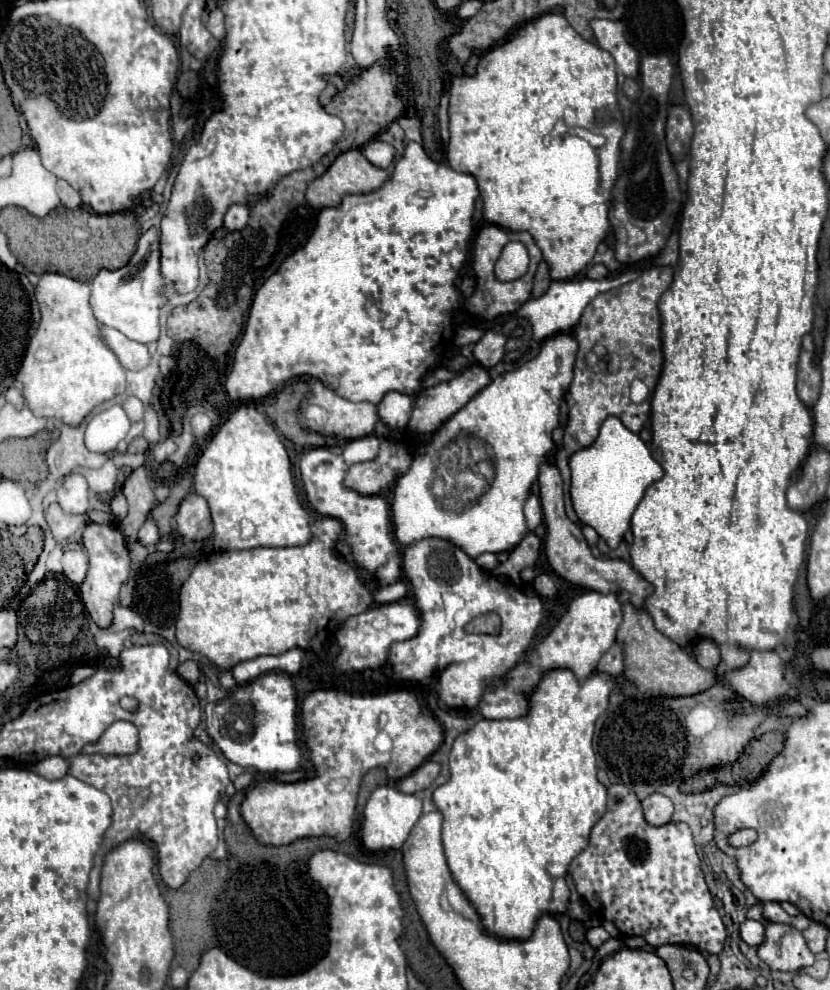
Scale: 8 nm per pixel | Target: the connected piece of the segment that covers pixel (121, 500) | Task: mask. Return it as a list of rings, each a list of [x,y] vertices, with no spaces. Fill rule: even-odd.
[[[118,492],[118,494],[114,496],[114,500],[112,500],[110,506],[112,506],[112,514],[114,514],[118,520],[126,518],[126,514],[128,514],[128,502],[126,502],[126,498],[124,498],[122,492]]]

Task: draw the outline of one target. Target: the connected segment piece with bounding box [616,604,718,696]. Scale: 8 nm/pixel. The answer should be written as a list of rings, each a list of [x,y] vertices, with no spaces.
[[[624,604],[624,620],[616,638],[624,644],[624,676],[634,682],[644,696],[694,696],[718,682],[712,670],[700,668],[676,642],[658,632],[646,610],[636,612],[630,604]]]

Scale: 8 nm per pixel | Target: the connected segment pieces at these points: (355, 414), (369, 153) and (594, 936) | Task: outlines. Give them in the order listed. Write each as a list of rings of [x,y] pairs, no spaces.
[[[318,380],[311,385],[307,402],[307,406],[303,410],[306,427],[318,432],[318,434],[334,434],[334,436],[342,436],[342,438],[354,440],[354,438],[372,434],[374,426],[378,422],[378,414],[376,414],[376,406],[374,404],[370,404],[370,402],[350,402],[350,400],[334,394],[332,390],[328,390]]]
[[[370,140],[364,148],[362,154],[368,158],[370,164],[374,164],[376,168],[388,168],[394,160],[394,148],[382,140]]]
[[[598,926],[598,928],[590,928],[588,934],[586,934],[586,942],[588,942],[592,948],[600,948],[608,938],[610,938],[610,934],[608,934],[602,926]]]

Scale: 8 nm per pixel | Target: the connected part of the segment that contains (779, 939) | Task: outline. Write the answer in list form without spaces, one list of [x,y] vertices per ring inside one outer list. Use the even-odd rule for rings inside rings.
[[[766,924],[764,942],[758,946],[758,956],[772,970],[798,972],[814,964],[814,954],[808,950],[802,932],[790,924]]]

